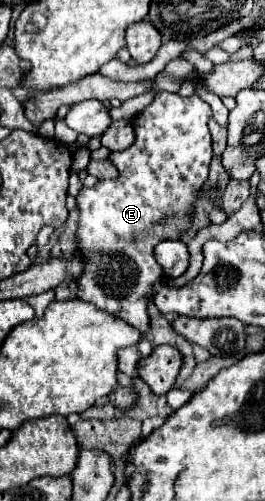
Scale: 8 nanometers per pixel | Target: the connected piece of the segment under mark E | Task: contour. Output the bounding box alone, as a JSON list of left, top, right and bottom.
[77,92,213,378]

